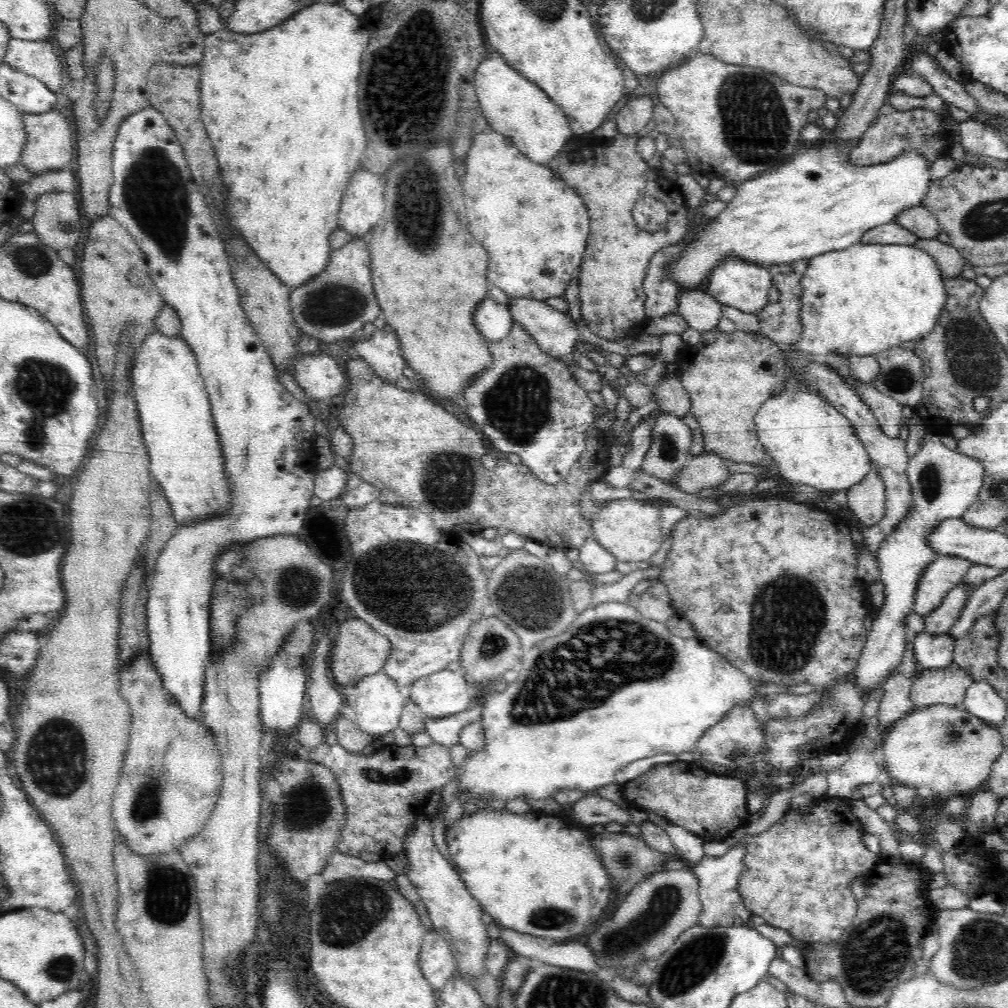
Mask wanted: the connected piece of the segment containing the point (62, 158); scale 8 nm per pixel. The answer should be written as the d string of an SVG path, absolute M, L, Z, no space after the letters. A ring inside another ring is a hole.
M55 109L43 113L24 112L23 123L27 134L26 144L20 156L22 165L34 175L46 171L55 171L68 167L72 156L74 156L74 134L70 131L66 118L56 112Z

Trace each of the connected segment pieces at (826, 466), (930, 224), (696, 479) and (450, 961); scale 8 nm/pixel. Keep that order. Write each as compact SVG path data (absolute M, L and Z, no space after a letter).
M789 376L784 380L785 390L771 400L764 402L755 417L757 437L763 444L767 454L774 460L775 472L786 480L786 484L800 486L808 484L816 488L821 494L830 496L836 490L848 492L852 486L860 484L864 476L873 470L871 459L856 436L852 424L839 412L837 408L824 401L820 395L810 393L808 385L799 380L799 376Z
M922 204L900 212L895 222L922 240L936 240L941 231L934 214Z
M703 453L689 459L686 467L673 479L674 485L688 493L721 485L730 478L729 461L713 453Z
M428 931L425 934L419 954L419 965L424 978L435 990L444 988L457 970L450 945L436 931Z

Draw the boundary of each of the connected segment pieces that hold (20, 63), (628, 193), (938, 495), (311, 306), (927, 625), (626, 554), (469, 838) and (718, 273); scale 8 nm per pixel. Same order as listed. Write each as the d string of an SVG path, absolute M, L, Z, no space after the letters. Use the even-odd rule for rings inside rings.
M11 39L3 62L36 77L58 94L64 84L64 79L62 78L62 66L53 50L53 41Z
M646 125L640 132L630 134L630 136L618 133L614 137L614 140L612 140L612 144L602 146L602 154L604 156L596 154L600 163L598 166L590 166L590 174L588 174L588 170L584 166L577 165L578 156L570 156L566 150L560 151L548 162L552 166L552 170L568 186L572 186L582 196L590 216L591 231L583 256L584 260L577 273L579 277L578 290L581 302L581 319L593 334L596 334L600 338L607 338L608 340L620 340L620 338L626 337L635 338L639 334L641 324L648 319L644 310L646 295L643 291L643 280L646 276L648 264L650 264L650 258L658 250L664 248L664 246L683 241L687 235L687 204L685 203L684 196L682 196L680 185L677 185L675 182L668 182L659 169L649 167L648 163L636 151L638 140L643 136L649 136L653 128ZM642 197L653 197L667 206L669 212L668 224L660 232L646 232L636 226L632 211L636 200Z
M939 435L924 437L919 452L910 458L907 477L910 483L912 506L900 522L900 526L886 540L880 543L875 557L878 563L879 580L884 585L884 602L873 615L872 627L867 631L863 651L856 663L855 670L849 679L856 686L869 692L880 687L893 671L898 669L902 660L906 638L909 636L904 627L904 618L914 613L914 600L920 574L928 564L936 560L938 554L928 545L928 538L944 520L961 518L970 508L970 504L978 498L983 487L984 467L958 451L950 451Z
M362 240L348 242L332 250L328 266L316 278L291 290L289 303L296 326L302 335L320 342L334 342L359 334L366 322L373 322L381 313L371 279L371 256L369 244Z
M964 580L951 591L948 591L940 606L923 617L923 632L933 635L946 635L952 625L960 618L962 610L973 591L964 583Z
M634 498L612 500L600 507L592 516L593 538L617 560L630 564L635 561L648 561L665 541L660 527L660 508L659 505L637 501Z
M481 808L476 810L476 812L471 814L470 812L458 819L453 827L450 827L445 832L445 840L448 847L448 852L456 863L455 869L460 876L460 879L465 883L467 890L472 894L472 897L481 905L481 908L494 918L494 921L501 928L510 928L514 931L520 932L521 934L531 935L537 938L548 939L552 942L560 942L560 940L568 940L572 936L578 936L586 930L592 928L592 924L596 924L598 920L605 919L605 915L610 910L610 904L613 902L615 886L613 881L606 871L605 867L602 865L597 852L595 851L594 839L584 834L582 831L576 828L575 824L564 824L566 816L562 816L560 820L558 818L550 818L550 816L532 816L526 813L524 816L518 814L512 814L504 808L501 811L496 811L496 809Z
M736 257L721 260L711 270L706 281L708 282L708 294L710 296L723 305L750 314L757 313L769 303L768 290L772 288L773 284L772 275L766 267Z

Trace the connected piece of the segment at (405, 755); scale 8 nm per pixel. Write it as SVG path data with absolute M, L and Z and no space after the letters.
M432 743L426 747L408 745L403 747L383 746L371 755L353 753L342 745L331 745L324 750L325 766L335 776L340 785L343 801L347 810L346 824L342 827L337 850L347 855L358 856L360 852L374 852L384 859L392 857L404 848L403 840L408 836L408 830L420 816L425 815L426 804L430 794L436 788L446 786L455 778L457 767L452 762L450 747Z

